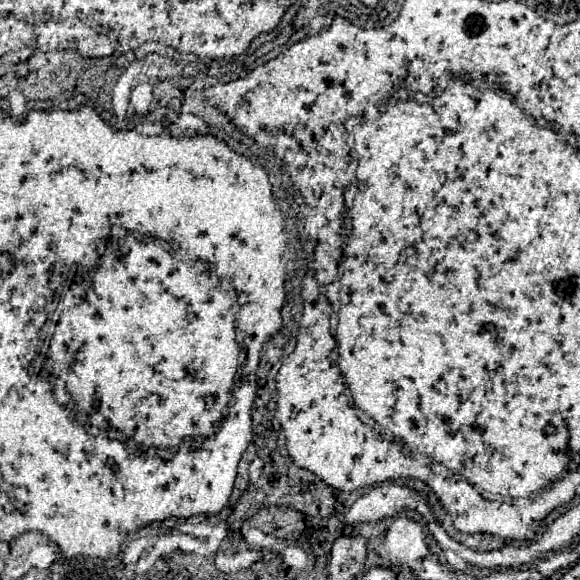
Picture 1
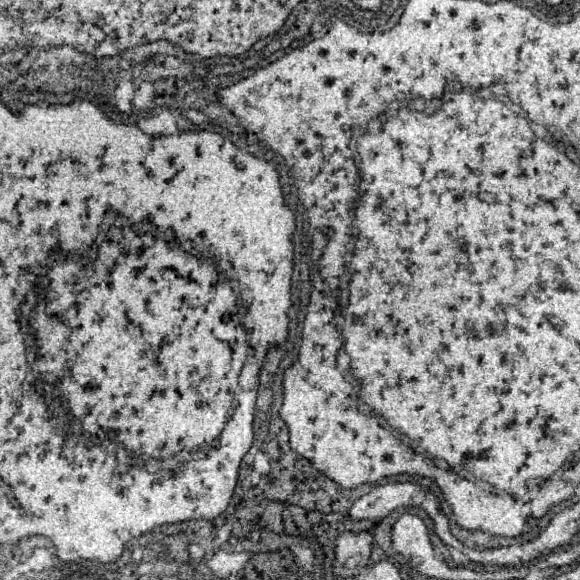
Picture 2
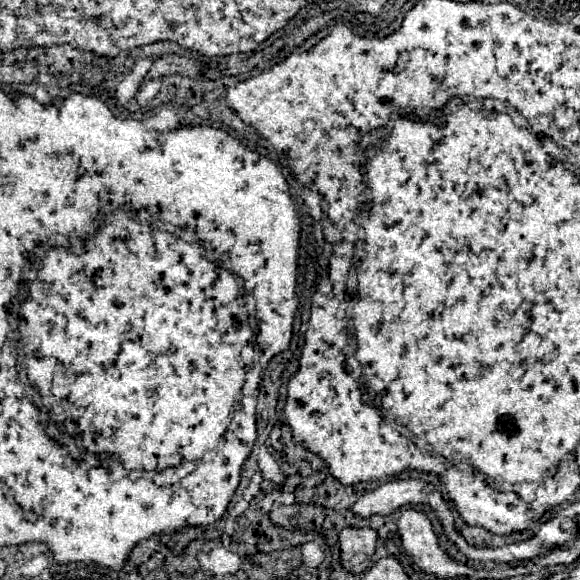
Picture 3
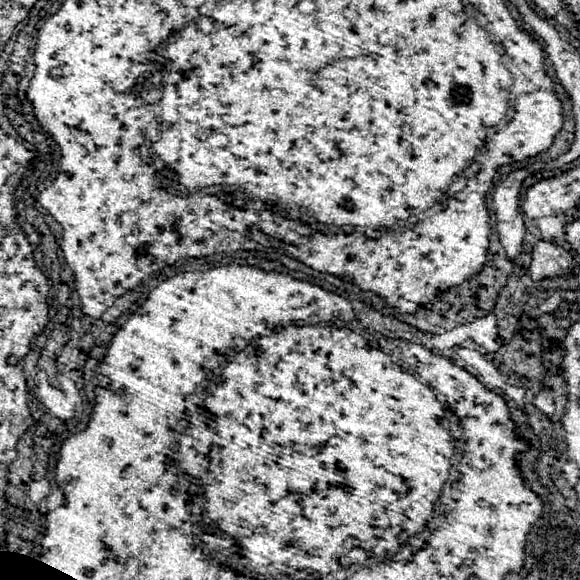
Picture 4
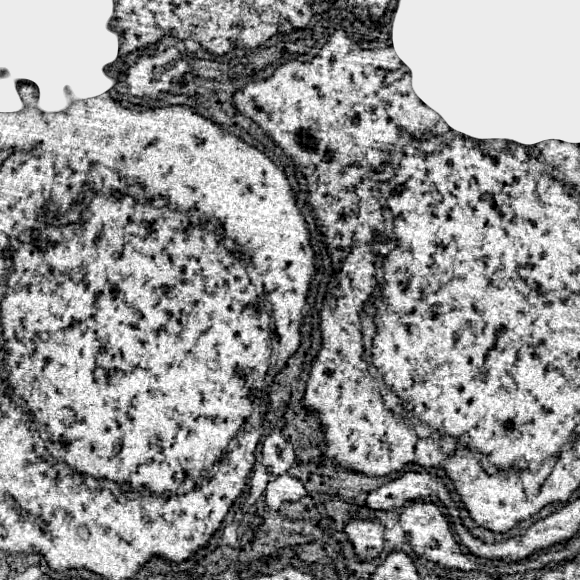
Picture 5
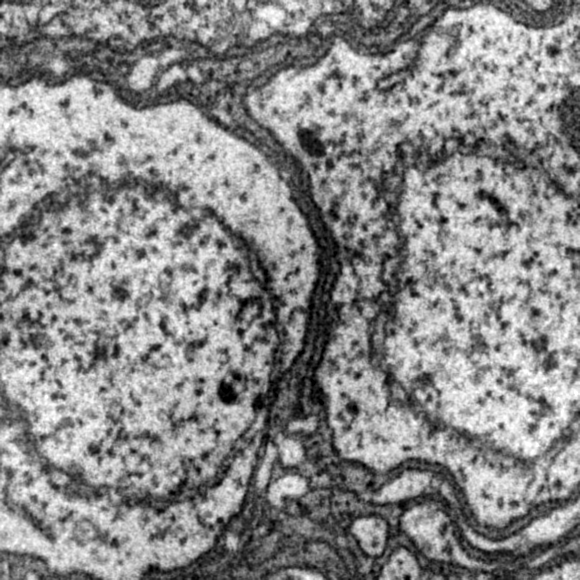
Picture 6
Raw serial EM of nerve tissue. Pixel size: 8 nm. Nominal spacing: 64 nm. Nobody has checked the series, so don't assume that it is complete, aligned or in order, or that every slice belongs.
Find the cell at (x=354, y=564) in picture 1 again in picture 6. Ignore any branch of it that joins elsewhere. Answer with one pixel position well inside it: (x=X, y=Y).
(x=372, y=533)

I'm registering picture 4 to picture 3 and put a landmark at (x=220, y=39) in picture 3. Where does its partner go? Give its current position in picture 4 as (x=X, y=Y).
(x=32, y=314)

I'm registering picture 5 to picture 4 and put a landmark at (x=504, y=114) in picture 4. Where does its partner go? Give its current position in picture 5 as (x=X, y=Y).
(x=497, y=473)

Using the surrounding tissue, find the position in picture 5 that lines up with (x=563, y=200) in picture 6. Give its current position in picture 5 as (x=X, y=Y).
(x=563, y=200)

